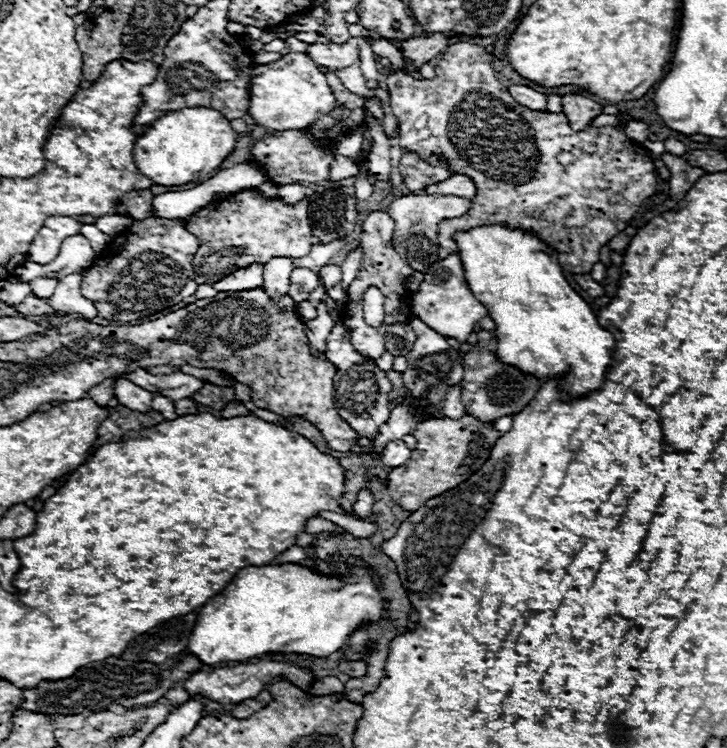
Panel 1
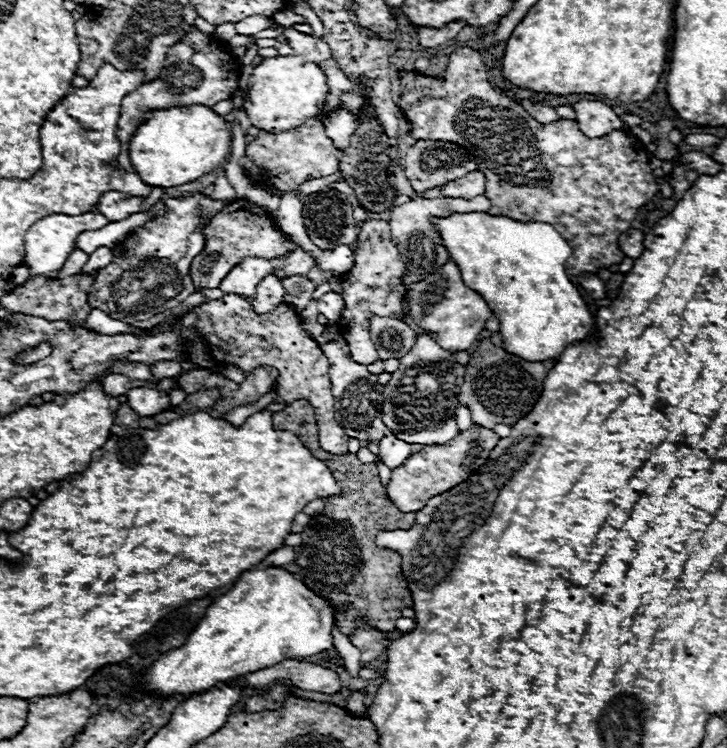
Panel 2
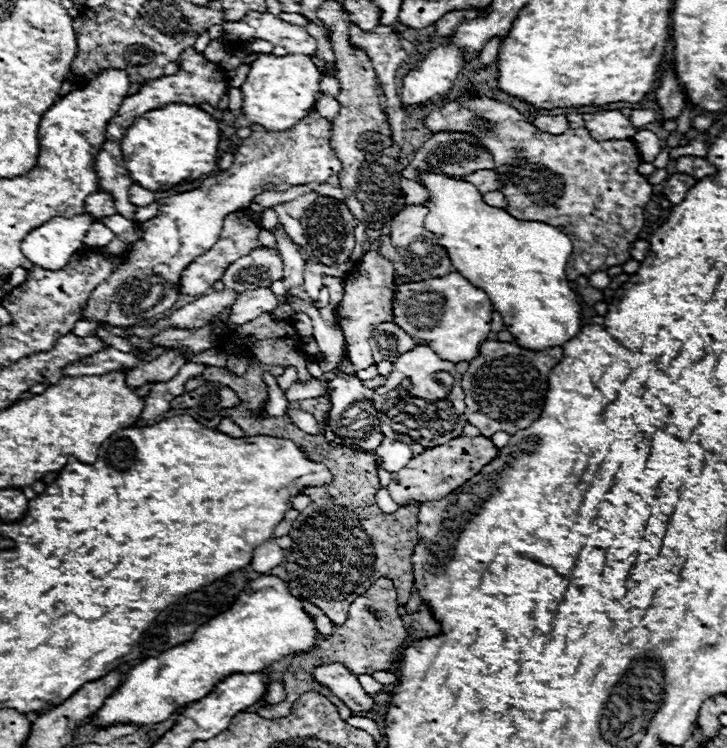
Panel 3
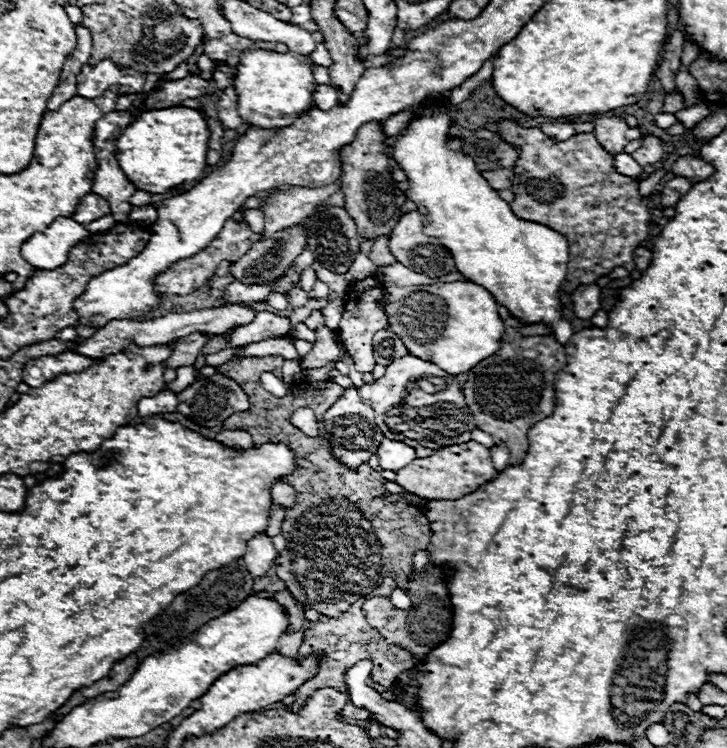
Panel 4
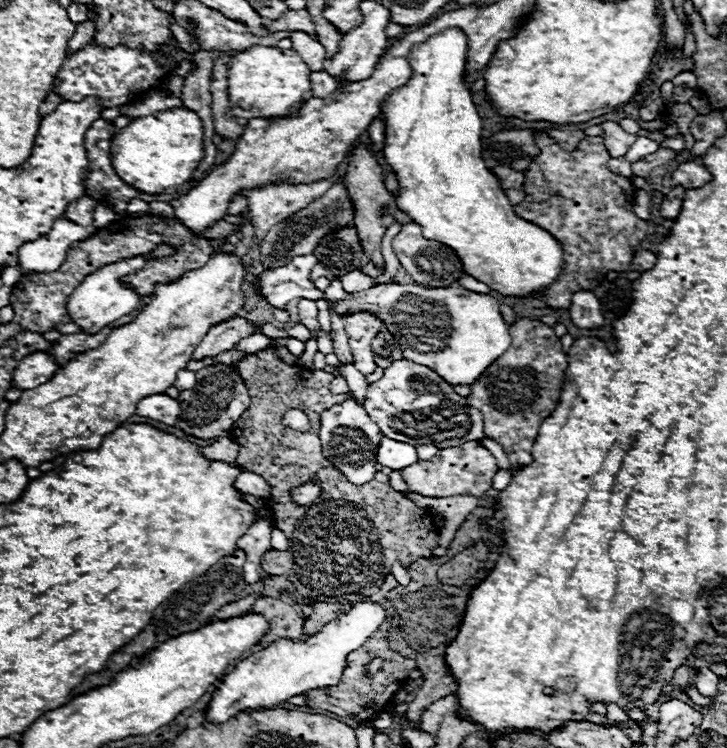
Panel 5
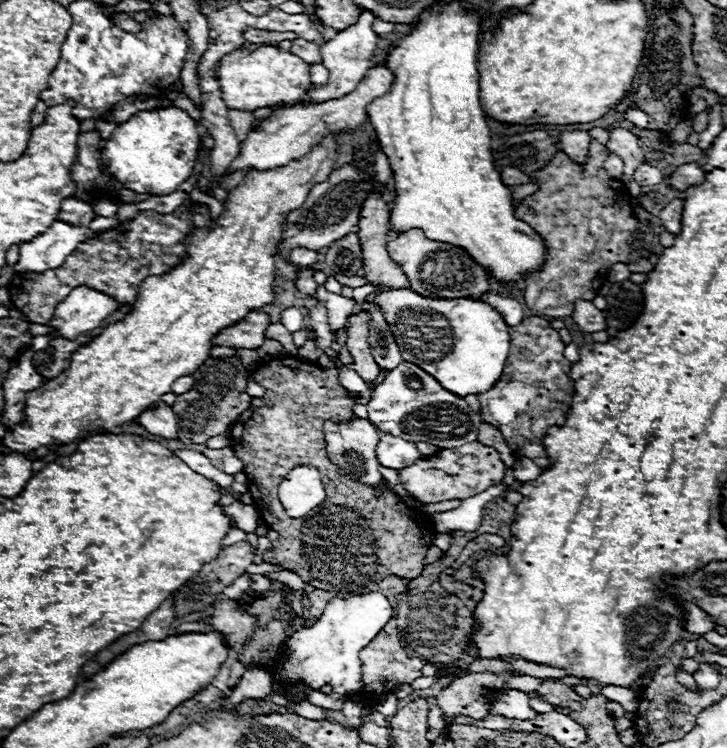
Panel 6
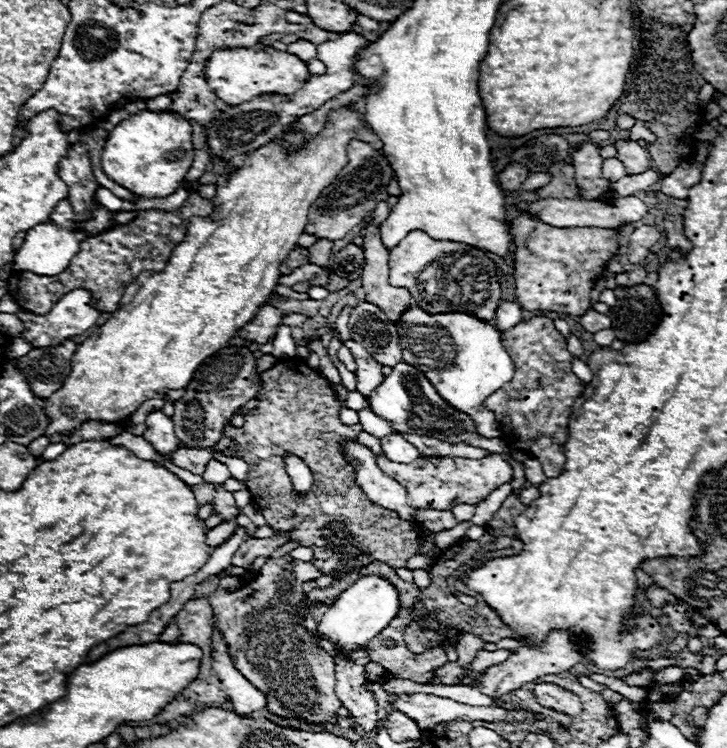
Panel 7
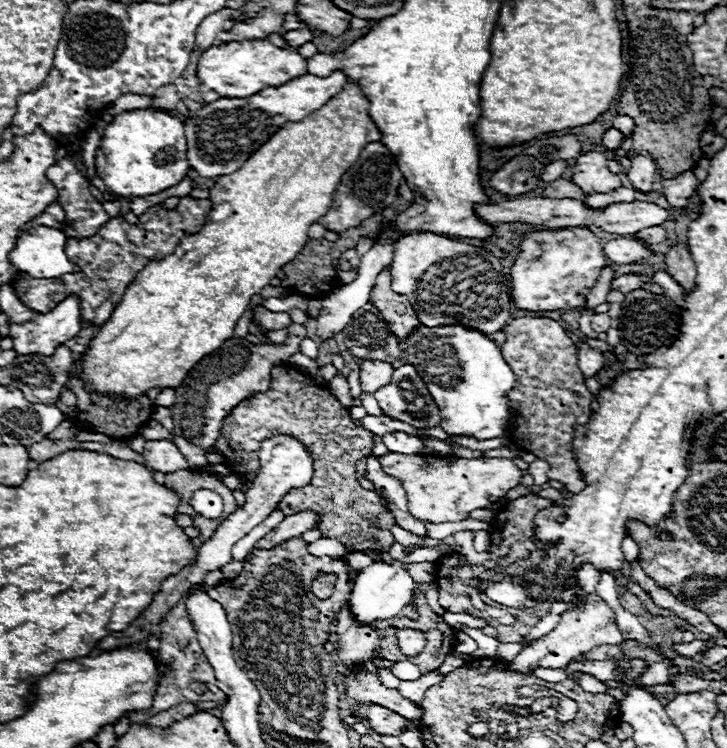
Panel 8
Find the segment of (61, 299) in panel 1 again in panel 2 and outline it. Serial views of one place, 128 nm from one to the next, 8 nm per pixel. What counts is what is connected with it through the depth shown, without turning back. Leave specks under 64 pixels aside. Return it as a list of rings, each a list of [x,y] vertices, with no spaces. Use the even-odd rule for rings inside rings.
[[[102,246],[98,248],[96,252],[90,254],[90,258],[88,258],[88,262],[82,266],[80,274],[82,274],[82,272],[94,272],[94,270],[100,270],[100,268],[108,266],[110,262],[112,262],[112,248]],[[92,308],[90,314],[86,316],[86,328],[100,332],[100,334],[122,334],[122,332],[138,332],[138,328],[132,328],[130,324],[124,324],[120,320],[110,318],[108,314],[104,314],[98,308]]]

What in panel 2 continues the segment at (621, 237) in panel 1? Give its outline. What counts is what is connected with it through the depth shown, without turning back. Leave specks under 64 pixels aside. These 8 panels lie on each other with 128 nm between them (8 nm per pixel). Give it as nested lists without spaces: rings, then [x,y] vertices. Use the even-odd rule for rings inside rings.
[[[626,230],[620,238],[620,250],[628,256],[628,258],[638,258],[642,254],[642,240],[644,240],[644,234],[640,230]]]

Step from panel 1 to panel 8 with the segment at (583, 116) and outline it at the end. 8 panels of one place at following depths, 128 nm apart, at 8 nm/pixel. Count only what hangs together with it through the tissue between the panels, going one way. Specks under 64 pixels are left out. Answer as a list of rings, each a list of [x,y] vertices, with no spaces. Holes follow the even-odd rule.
[[[632,154],[628,158],[630,158],[632,166],[626,170],[626,176],[630,178],[630,182],[634,184],[636,190],[648,194],[652,190],[652,182],[654,182],[654,174],[656,174],[654,162],[642,154]]]

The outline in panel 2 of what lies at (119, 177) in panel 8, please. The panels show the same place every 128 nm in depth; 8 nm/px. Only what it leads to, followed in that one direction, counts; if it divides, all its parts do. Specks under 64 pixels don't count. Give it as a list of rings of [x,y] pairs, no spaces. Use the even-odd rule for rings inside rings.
[[[180,106],[156,110],[150,120],[146,120],[134,136],[130,138],[130,162],[136,174],[150,186],[170,188],[218,170],[232,144],[232,132],[228,122],[206,106]]]

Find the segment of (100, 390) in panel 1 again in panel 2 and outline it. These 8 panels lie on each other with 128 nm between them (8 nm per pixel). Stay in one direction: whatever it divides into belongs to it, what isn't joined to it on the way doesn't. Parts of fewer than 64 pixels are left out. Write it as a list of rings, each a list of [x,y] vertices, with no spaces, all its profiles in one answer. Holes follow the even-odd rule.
[[[106,374],[100,382],[102,382],[102,390],[106,396],[120,396],[134,386],[142,386],[140,382],[130,380],[128,376],[122,376],[122,374]]]

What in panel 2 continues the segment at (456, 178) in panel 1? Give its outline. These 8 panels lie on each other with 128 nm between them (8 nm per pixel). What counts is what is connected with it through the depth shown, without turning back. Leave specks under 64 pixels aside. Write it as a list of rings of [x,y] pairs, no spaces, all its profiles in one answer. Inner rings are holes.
[[[470,172],[458,180],[446,182],[440,188],[440,194],[450,196],[450,198],[470,198],[470,196],[482,194],[484,184],[486,184],[486,178],[482,176],[482,172]]]

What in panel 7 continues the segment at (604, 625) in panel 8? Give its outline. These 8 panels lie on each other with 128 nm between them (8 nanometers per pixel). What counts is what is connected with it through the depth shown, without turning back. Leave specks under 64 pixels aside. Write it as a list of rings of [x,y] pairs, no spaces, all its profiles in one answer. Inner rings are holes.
[[[550,632],[550,636],[546,638],[544,646],[542,648],[534,648],[534,646],[520,646],[516,654],[510,654],[510,658],[502,664],[496,664],[496,666],[490,666],[484,670],[484,676],[480,682],[476,684],[470,684],[474,688],[478,688],[482,694],[486,696],[502,696],[502,694],[510,694],[512,690],[520,688],[520,684],[526,684],[526,682],[532,682],[540,676],[546,676],[546,674],[560,674],[560,672],[566,672],[570,670],[572,666],[576,666],[578,662],[582,660],[582,654],[574,648],[572,640],[570,640],[570,634],[568,632]]]

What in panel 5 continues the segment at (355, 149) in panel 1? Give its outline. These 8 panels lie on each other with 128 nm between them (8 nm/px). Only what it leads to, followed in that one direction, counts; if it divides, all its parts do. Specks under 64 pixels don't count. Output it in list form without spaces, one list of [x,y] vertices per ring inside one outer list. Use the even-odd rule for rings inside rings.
[[[312,72],[310,81],[312,94],[316,98],[328,98],[338,88],[335,79],[326,72]]]

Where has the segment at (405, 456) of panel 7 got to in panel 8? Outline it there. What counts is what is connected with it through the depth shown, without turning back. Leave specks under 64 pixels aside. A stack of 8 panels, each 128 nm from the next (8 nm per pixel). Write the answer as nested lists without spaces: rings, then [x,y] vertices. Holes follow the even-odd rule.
[[[404,432],[386,434],[386,436],[382,436],[382,442],[390,452],[398,452],[398,454],[422,454],[422,450],[424,450],[422,440],[408,436]]]

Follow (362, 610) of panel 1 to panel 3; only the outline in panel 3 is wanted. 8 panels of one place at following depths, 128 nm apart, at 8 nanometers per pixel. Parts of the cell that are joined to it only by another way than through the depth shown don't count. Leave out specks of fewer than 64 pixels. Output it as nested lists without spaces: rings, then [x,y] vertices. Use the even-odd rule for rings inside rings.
[[[260,574],[258,578],[250,580],[250,584],[238,594],[238,598],[230,604],[226,612],[214,616],[214,620],[210,620],[208,624],[202,624],[202,628],[194,632],[190,642],[178,644],[178,648],[170,648],[162,652],[162,656],[156,656],[154,660],[144,660],[136,664],[128,672],[118,692],[114,692],[114,696],[110,696],[110,700],[106,700],[106,704],[90,720],[102,726],[110,726],[114,722],[132,722],[136,726],[162,722],[176,712],[176,706],[186,706],[210,694],[214,686],[226,676],[260,672],[262,668],[270,666],[272,662],[278,662],[284,656],[308,652],[316,644],[316,640],[318,640],[318,630],[314,626],[312,616],[304,610],[302,600],[292,596],[288,584],[278,576]]]

